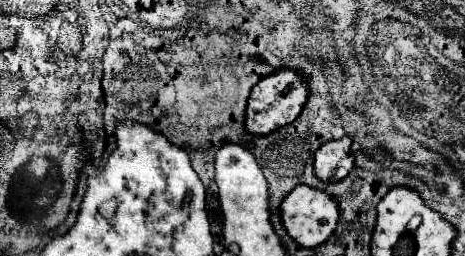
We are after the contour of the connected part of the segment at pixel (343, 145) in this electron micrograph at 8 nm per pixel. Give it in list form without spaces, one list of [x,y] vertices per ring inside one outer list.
[[[343,137],[339,141],[323,143],[315,153],[315,173],[325,181],[343,179],[355,165],[355,157],[351,155],[351,137]]]

